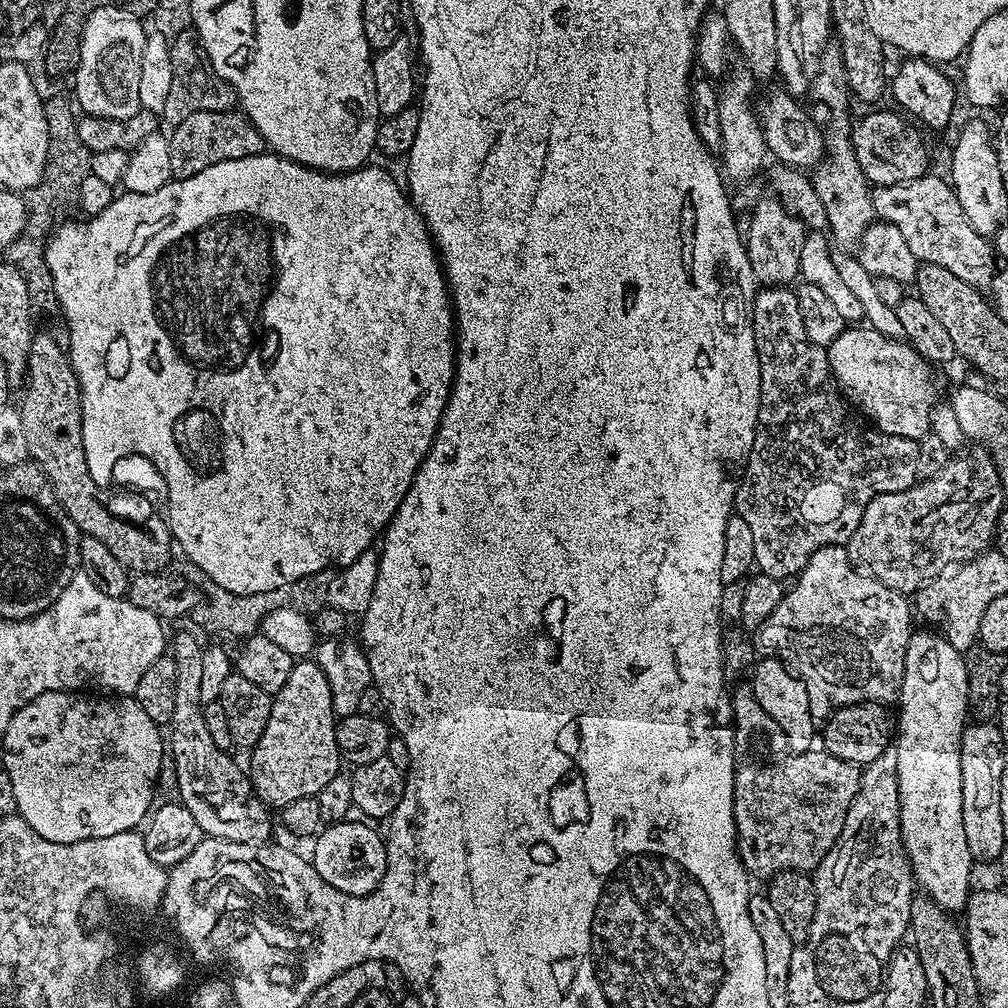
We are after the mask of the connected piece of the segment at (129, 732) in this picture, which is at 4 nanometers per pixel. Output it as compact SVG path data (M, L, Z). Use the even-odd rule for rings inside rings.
M47 692L38 694L22 710L10 718L10 726L2 729L4 736L4 764L2 770L10 774L10 783L14 785L14 802L19 816L34 829L42 838L50 842L59 844L69 844L70 842L82 842L86 838L106 838L109 834L122 834L139 829L145 823L149 815L152 804L152 791L156 788L156 779L160 776L160 763L166 760L166 740L160 732L161 725L146 715L146 710L138 706L135 698L100 698L104 700L95 700L95 695L81 694L80 692Z

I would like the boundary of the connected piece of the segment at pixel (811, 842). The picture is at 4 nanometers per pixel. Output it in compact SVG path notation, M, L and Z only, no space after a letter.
M823 750L788 754L776 762L741 763L734 778L736 852L752 878L771 878L782 871L815 873L842 834L846 810L850 810L860 785L857 765Z

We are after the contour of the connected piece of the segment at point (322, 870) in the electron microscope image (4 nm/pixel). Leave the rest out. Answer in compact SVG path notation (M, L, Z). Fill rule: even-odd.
M349 818L325 827L315 837L316 845L312 848L310 859L318 874L322 874L322 878L330 882L334 890L342 890L345 896L365 896L378 887L382 882L382 874L386 874L388 845L385 837L381 833L379 836L371 828L371 823L355 824L354 820Z

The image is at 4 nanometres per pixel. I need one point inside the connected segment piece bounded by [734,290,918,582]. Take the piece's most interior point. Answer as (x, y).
(812, 471)

